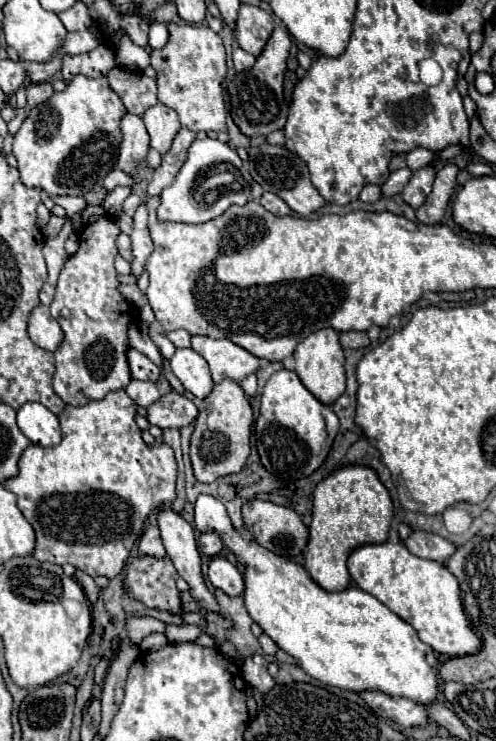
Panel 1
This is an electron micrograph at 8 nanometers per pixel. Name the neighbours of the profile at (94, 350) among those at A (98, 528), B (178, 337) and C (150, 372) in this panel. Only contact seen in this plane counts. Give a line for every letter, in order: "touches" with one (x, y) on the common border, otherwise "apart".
A: touches (96, 399)
B: apart
C: touches (128, 362)

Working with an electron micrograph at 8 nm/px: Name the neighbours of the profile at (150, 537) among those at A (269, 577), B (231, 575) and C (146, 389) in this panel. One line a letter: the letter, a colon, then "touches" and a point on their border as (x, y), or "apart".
A: apart
B: apart
C: apart

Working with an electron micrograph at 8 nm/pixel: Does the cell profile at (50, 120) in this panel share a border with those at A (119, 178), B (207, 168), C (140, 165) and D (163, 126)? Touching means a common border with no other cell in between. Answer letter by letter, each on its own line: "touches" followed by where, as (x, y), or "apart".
A: touches (106, 173)
B: apart
C: touches (121, 138)
D: apart

